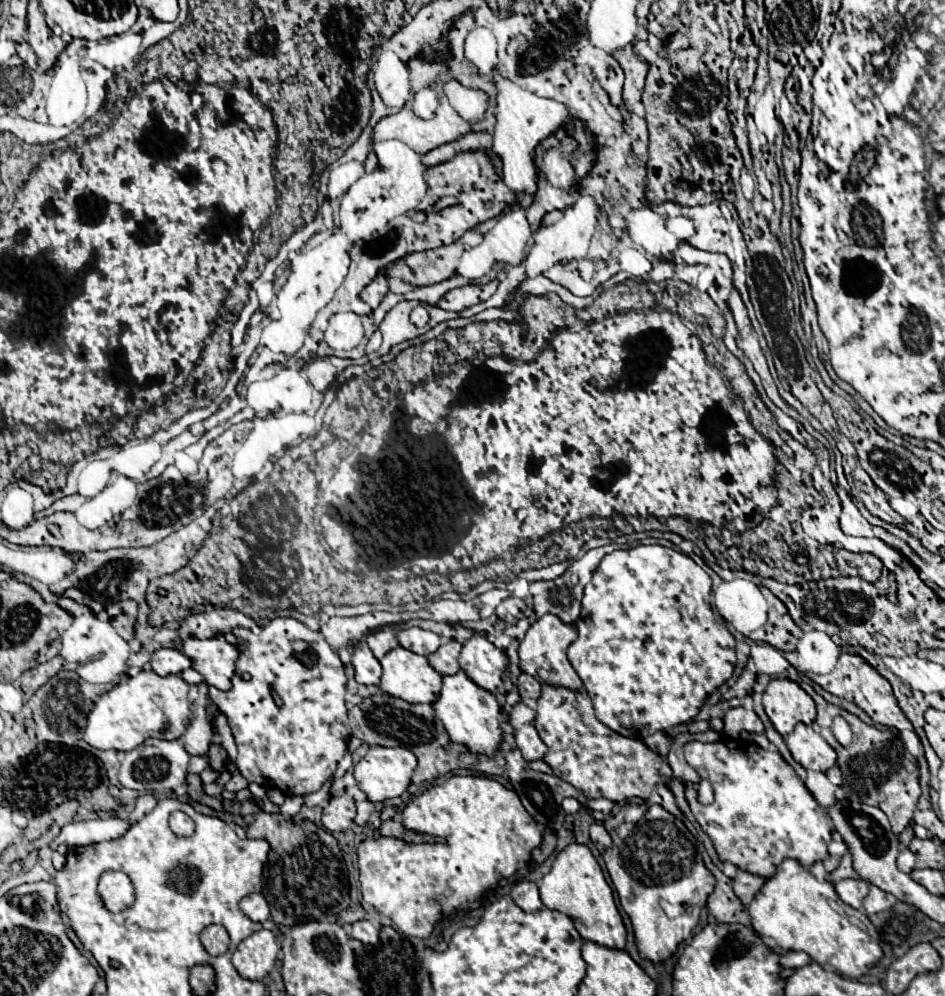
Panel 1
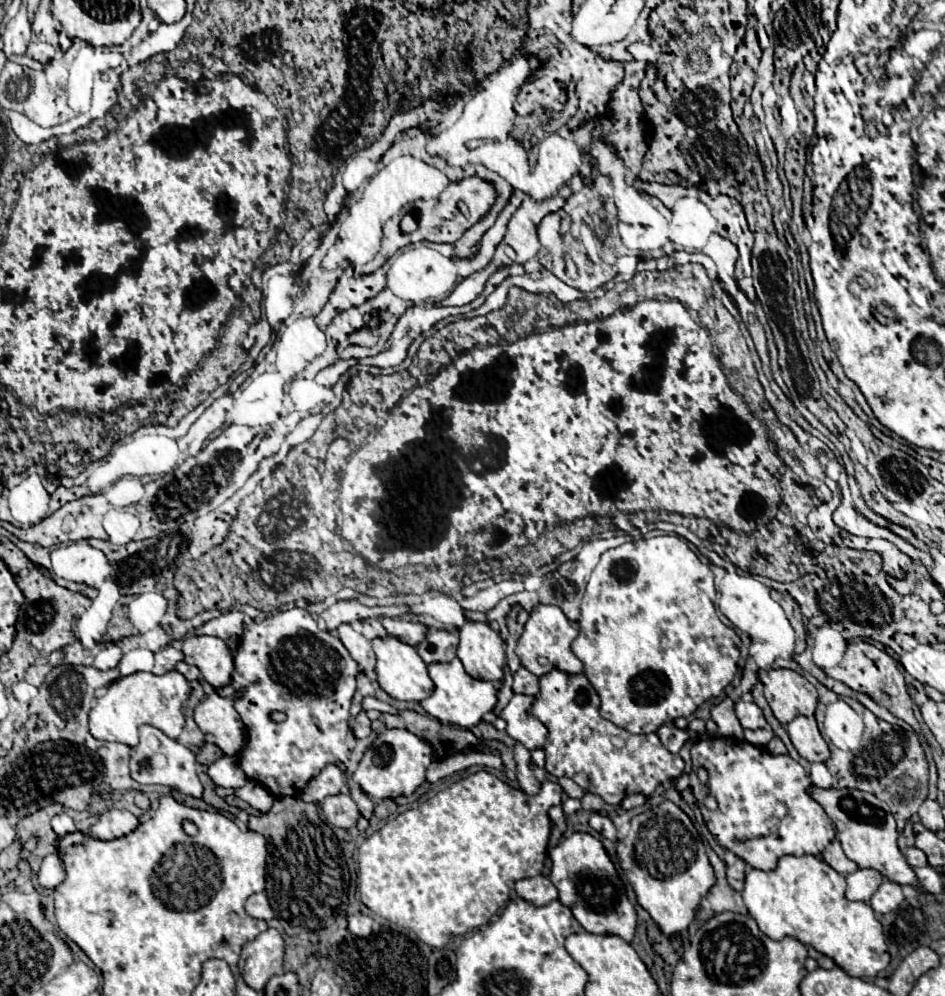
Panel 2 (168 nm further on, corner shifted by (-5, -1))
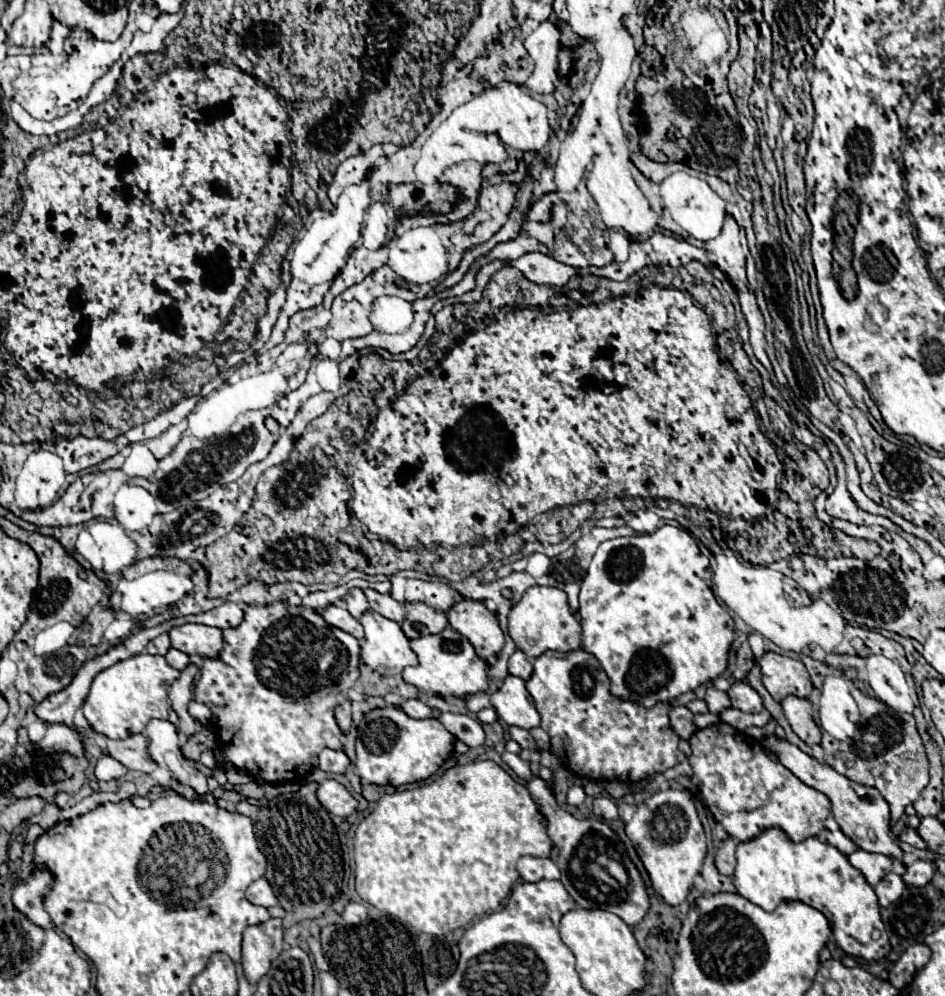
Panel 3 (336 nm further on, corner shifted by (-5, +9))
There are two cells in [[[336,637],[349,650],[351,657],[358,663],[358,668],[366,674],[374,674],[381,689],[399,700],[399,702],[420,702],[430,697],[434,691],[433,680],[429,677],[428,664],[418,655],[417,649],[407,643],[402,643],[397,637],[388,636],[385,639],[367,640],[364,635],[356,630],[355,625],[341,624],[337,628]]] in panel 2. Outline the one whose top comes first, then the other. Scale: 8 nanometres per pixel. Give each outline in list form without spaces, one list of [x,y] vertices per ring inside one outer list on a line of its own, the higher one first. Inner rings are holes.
[[[341,624],[337,628],[336,637],[349,650],[351,657],[358,663],[358,668],[366,674],[374,674],[376,656],[374,655],[372,643],[364,635],[356,630],[355,625]]]
[[[393,636],[373,639],[371,643],[376,656],[374,676],[381,689],[386,691],[391,698],[399,700],[399,702],[420,702],[432,695],[434,683],[429,677],[428,664],[421,659],[415,647],[402,643]]]

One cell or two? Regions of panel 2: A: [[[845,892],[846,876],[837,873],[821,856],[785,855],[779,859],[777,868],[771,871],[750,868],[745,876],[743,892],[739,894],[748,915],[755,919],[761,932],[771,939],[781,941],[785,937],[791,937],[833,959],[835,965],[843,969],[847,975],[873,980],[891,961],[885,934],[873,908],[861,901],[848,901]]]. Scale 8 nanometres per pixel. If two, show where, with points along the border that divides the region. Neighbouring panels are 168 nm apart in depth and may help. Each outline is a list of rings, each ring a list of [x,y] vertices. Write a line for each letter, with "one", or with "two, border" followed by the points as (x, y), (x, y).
A: one

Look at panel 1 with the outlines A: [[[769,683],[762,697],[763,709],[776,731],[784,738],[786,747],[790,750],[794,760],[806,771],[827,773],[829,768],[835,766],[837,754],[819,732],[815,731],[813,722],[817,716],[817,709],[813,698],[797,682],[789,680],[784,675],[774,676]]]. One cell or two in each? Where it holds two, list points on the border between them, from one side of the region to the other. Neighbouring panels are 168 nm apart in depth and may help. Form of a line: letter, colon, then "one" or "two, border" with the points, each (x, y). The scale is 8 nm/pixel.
A: two, border (812, 725), (799, 721), (788, 733), (782, 736)

